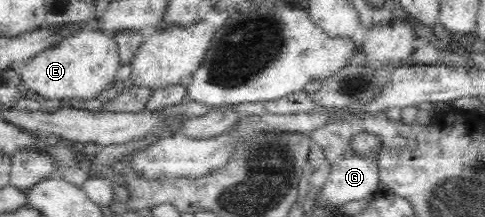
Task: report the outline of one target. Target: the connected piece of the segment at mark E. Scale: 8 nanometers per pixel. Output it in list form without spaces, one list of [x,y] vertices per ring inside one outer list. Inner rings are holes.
[[[85,29],[77,35],[67,36],[59,44],[39,53],[39,56],[17,67],[23,85],[35,92],[37,98],[57,101],[89,101],[116,83],[115,75],[122,61],[113,34]]]

